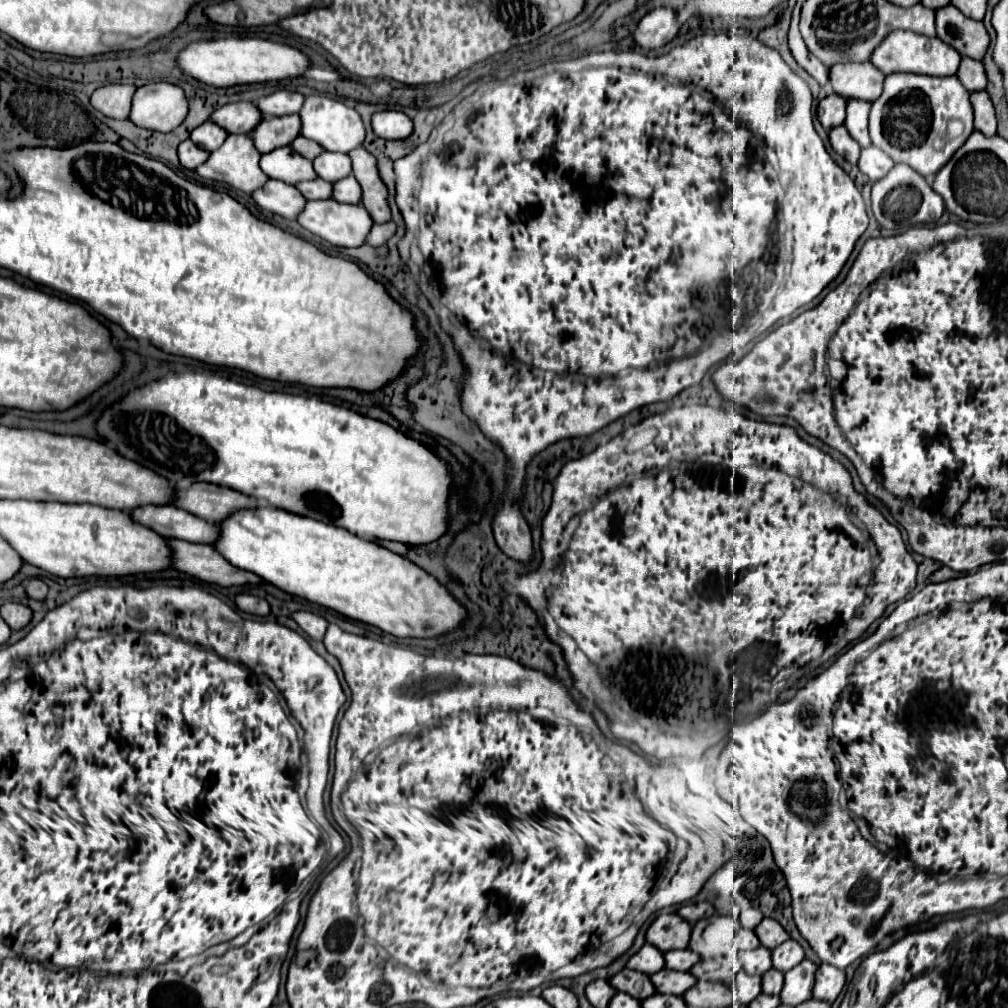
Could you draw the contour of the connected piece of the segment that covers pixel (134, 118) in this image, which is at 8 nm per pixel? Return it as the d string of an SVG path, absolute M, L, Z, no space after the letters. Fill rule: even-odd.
M155 82L137 88L129 120L147 130L171 132L187 116L187 100L179 86Z

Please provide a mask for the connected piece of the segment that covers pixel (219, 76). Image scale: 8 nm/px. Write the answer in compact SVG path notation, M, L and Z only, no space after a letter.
M235 36L189 42L183 50L177 52L175 62L183 74L209 86L235 86L235 84L295 78L309 68L307 56L303 56L297 48L263 38L235 38Z

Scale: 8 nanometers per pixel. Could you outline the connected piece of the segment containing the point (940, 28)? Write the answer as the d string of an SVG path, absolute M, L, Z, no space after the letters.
M953 4L947 8L939 8L935 12L937 18L937 36L955 48L961 56L971 56L975 60L981 60L987 46L989 46L989 34L979 20L969 20L959 12Z

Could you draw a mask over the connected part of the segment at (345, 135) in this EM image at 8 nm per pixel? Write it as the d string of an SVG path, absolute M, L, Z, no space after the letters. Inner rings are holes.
M321 94L305 96L299 116L301 116L301 134L309 140L315 140L319 146L323 146L329 152L351 152L353 148L361 146L365 140L365 126L361 122L361 116L339 100Z

